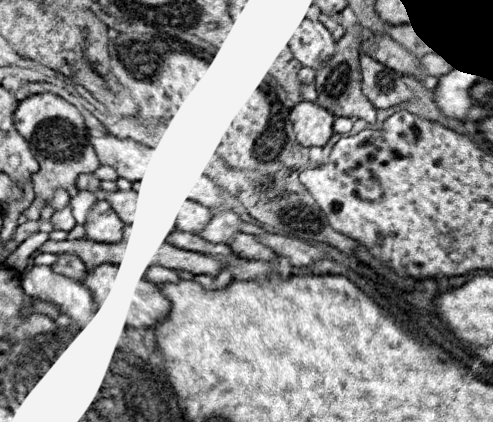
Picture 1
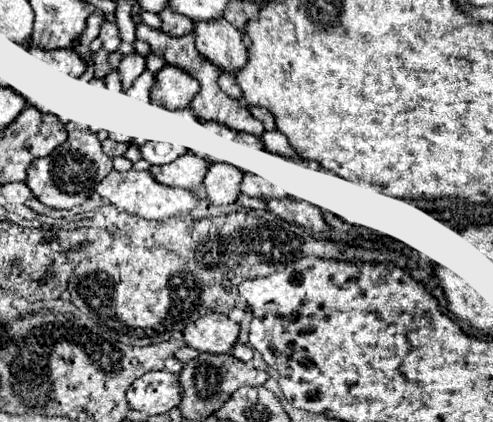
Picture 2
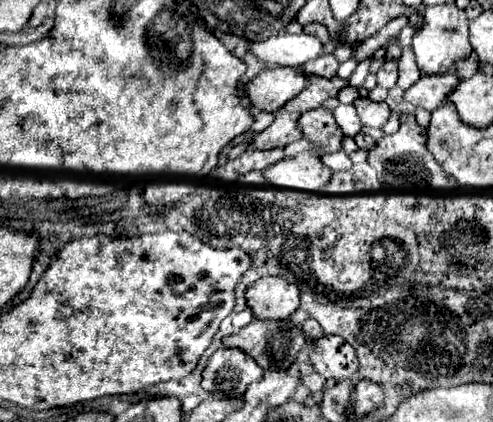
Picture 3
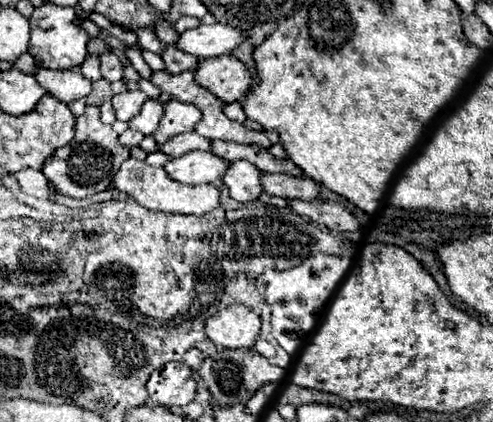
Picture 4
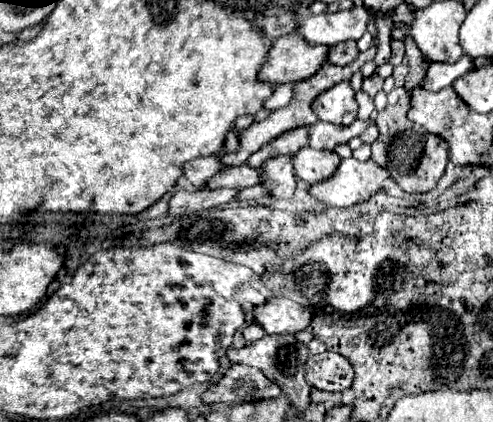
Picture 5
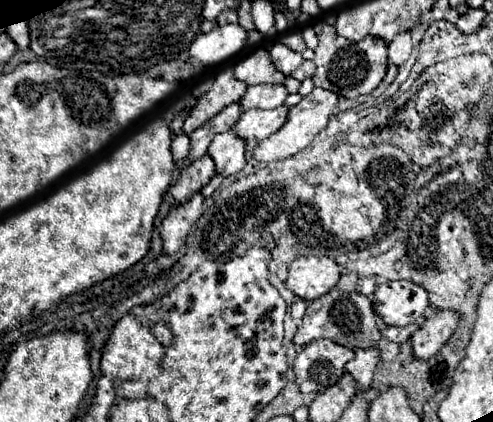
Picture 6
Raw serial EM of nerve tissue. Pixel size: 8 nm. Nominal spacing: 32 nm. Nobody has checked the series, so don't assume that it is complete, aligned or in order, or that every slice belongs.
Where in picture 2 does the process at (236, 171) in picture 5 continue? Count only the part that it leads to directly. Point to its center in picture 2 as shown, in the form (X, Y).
(262, 185)

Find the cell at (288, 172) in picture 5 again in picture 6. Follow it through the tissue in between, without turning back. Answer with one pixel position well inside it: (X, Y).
(228, 152)

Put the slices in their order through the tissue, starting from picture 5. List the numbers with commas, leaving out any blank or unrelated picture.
5, 1, 2, 6, 4, 3

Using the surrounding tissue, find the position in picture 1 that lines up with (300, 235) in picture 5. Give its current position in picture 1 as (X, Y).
(248, 182)

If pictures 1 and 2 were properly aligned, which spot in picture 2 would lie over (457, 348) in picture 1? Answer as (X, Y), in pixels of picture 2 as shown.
(488, 212)

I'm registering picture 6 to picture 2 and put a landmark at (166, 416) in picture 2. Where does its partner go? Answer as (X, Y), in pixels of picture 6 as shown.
(401, 332)

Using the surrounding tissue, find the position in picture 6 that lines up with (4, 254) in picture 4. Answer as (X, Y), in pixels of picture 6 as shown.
(459, 96)

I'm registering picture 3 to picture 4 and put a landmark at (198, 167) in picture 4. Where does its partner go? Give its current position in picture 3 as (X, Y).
(300, 172)

